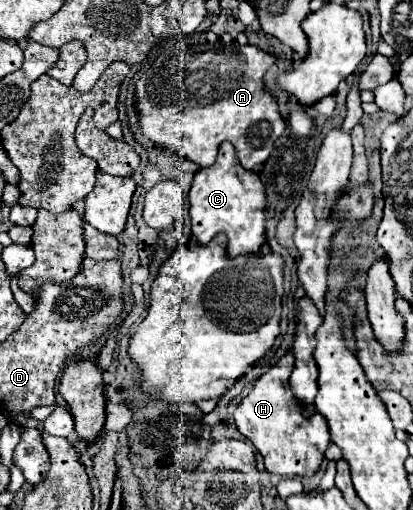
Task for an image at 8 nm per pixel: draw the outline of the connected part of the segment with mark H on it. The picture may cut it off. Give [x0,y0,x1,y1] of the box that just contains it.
[233,350,331,476]

